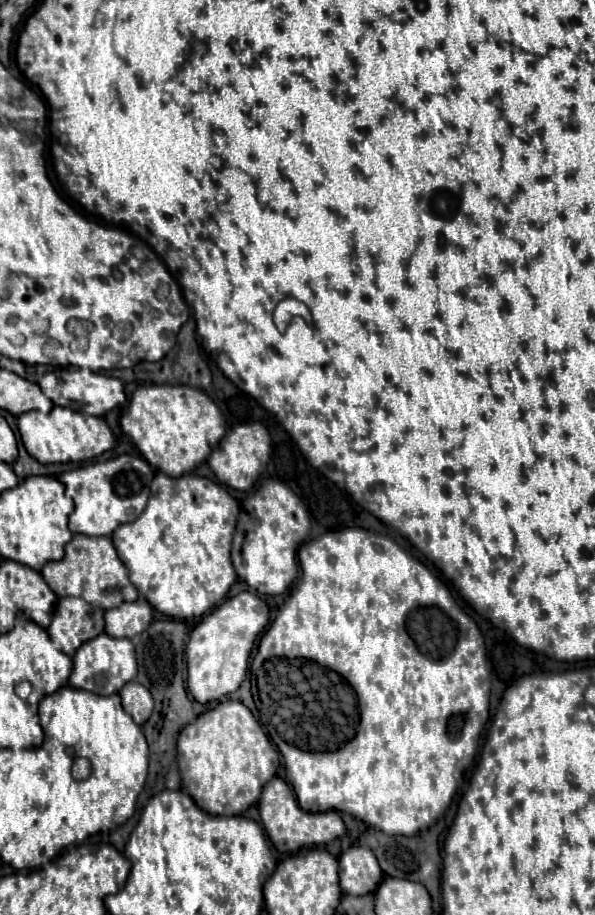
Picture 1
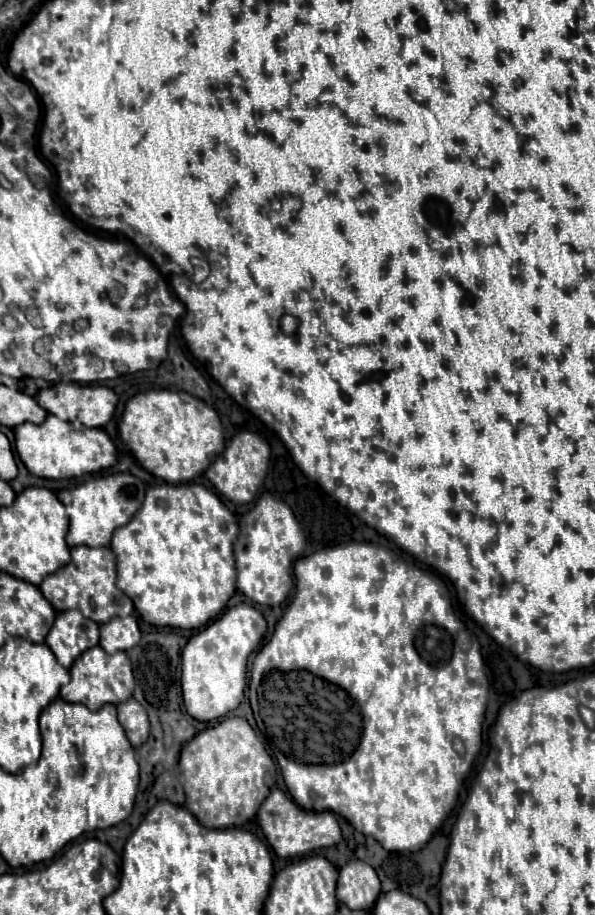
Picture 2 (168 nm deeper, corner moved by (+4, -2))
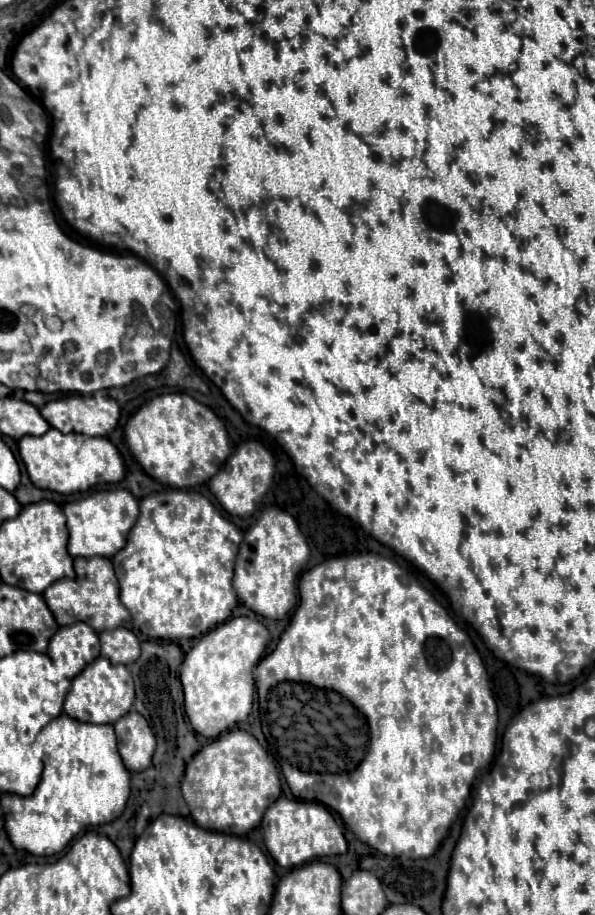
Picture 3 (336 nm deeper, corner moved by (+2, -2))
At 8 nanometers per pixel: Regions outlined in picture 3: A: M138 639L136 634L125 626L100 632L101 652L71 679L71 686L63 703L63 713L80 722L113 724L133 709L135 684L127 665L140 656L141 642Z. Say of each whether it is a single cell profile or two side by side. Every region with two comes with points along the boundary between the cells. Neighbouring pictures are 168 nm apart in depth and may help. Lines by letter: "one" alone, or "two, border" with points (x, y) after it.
A: two, border (98, 655), (106, 656), (113, 663), (123, 663), (126, 665)

